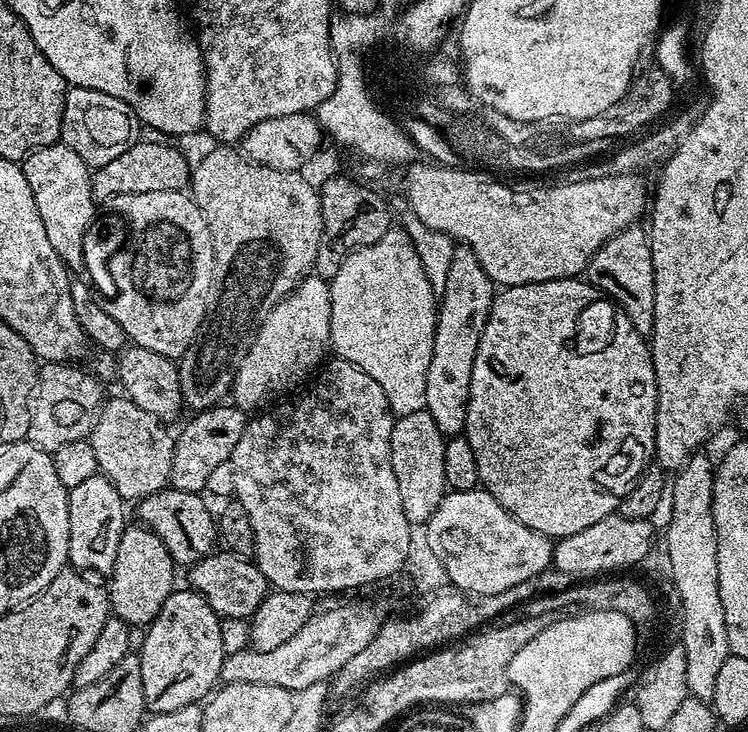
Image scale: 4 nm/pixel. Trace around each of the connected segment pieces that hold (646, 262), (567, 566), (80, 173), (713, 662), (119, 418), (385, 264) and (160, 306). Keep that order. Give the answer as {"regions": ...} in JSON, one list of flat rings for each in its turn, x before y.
{"regions":[[[640,226,624,228,610,237,589,260,586,279,624,309,634,330,641,334,651,333,654,326,654,262,650,236,645,229,643,232]],[[619,514,602,518,602,522,594,522,594,526,578,530,578,534,559,537,552,549,552,564,573,578,600,578,628,570,631,564,647,558,652,548,652,523,651,519,631,520]],[[61,142,34,150,24,157,22,167,51,245,67,269,76,274,83,273,86,230,98,216,98,201,92,197,90,167,70,146]],[[704,454,691,456,675,476,676,481,670,484,672,517,668,520,664,544,668,547,668,568,672,571,672,584,680,595,680,612,684,615,684,625,680,628,678,640,686,650,686,686,689,693,699,700,711,702,714,698,714,685,718,682,718,670,722,670,722,662,726,662,730,655,726,638,726,614,722,614,722,598,718,594,718,534,712,513,713,461,708,461]],[[117,396,109,397,101,405,89,440,100,472,112,481,126,502,138,502,171,483,175,437,166,430,167,425,149,411,142,410,128,397]],[[400,226,389,228,378,242,350,253,330,281,331,351,339,359,358,366,358,370,366,370,382,386,393,417,425,411,426,370,430,370,430,358,434,354,437,311,438,295,430,286,414,242]],[[187,191,155,192,154,194,122,194,111,202,115,209,127,221,127,243,114,253,109,262,117,294,107,301,108,312,126,330,129,341,137,348,154,350,166,358,179,361,186,350,200,335,210,311,210,301,214,296,214,277,216,259,210,226]]]}

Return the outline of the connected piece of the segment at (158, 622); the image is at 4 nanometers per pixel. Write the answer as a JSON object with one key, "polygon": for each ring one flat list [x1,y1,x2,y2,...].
{"polygon":[[191,587,173,590,166,602,162,602,162,610,146,628,146,642,142,642,138,653,142,662,142,694,144,707,152,714,166,714,170,710,182,710,182,706,200,704,221,683,220,671,224,665,225,651,220,629,221,617,202,598,202,594,192,591]]}

